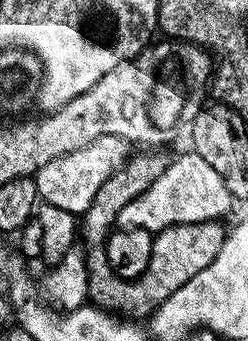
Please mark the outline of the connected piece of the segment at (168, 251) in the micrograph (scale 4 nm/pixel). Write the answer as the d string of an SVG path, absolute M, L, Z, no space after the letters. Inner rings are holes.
M145 149L142 151L145 151L142 155L134 154L115 173L111 173L111 177L107 177L107 181L103 181L99 193L95 193L95 201L79 219L79 239L82 244L85 242L83 254L85 267L89 270L88 302L92 306L100 307L103 311L108 311L118 317L128 317L133 321L141 321L144 315L145 318L152 316L153 312L159 309L159 305L163 305L163 301L167 301L167 297L171 297L171 293L175 293L175 289L183 289L183 285L187 285L187 281L191 281L191 277L195 277L195 273L207 269L207 265L211 265L211 261L215 261L215 257L219 257L219 249L223 249L223 241L227 238L226 228L221 228L222 224L217 221L203 221L202 223L188 223L187 225L168 227L156 232L149 267L141 276L137 279L124 279L114 273L107 261L105 243L114 230L117 214L123 209L123 205L135 201L135 197L143 194L156 181L157 176L169 168L171 162L170 156L160 155L157 152L160 150Z

